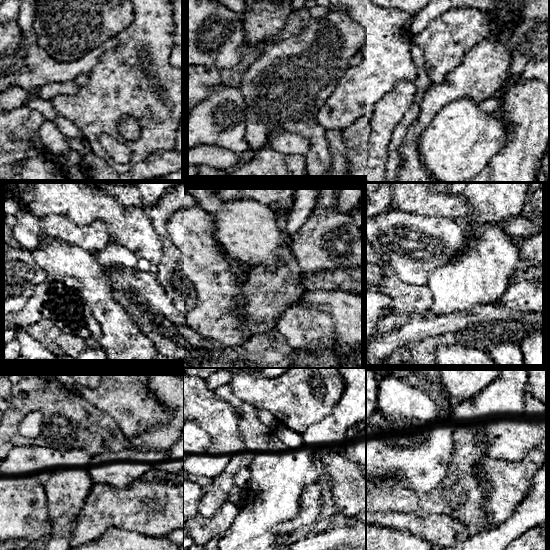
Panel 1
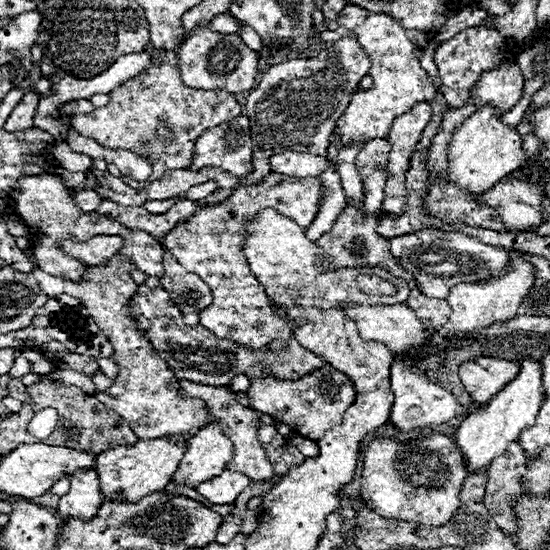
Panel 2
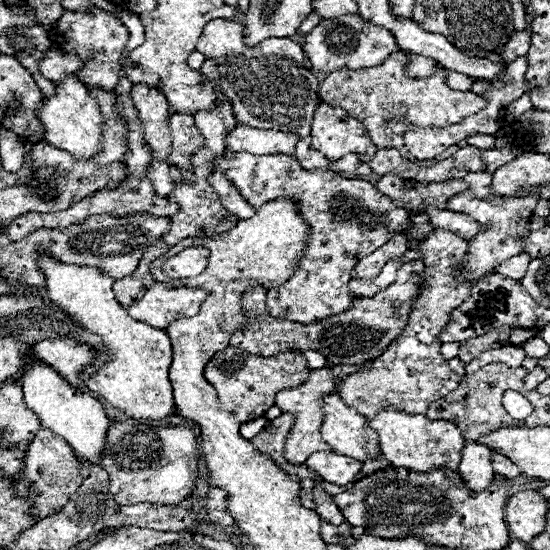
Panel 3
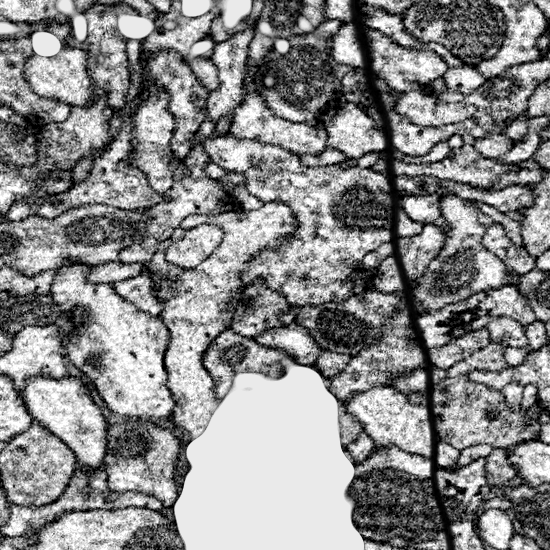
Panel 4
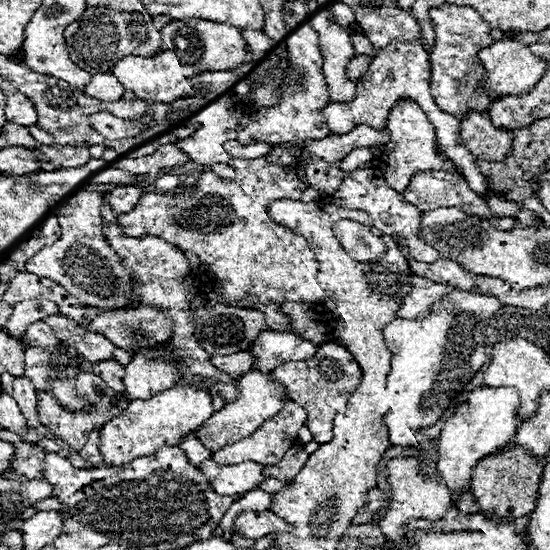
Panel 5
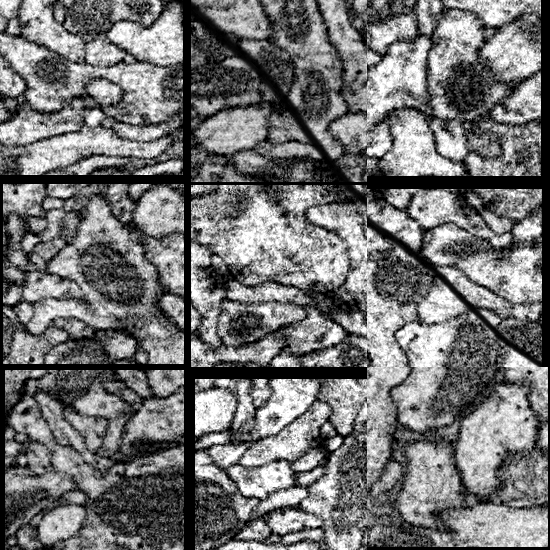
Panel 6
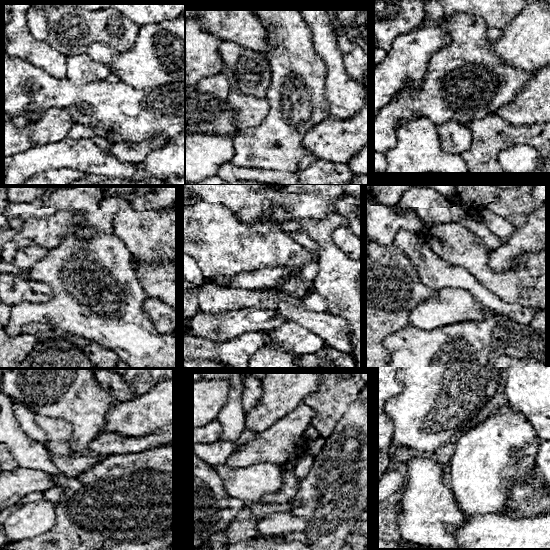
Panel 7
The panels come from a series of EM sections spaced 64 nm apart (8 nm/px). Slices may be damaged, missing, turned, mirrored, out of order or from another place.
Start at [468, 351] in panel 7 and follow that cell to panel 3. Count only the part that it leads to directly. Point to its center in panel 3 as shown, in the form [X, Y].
[134, 380]

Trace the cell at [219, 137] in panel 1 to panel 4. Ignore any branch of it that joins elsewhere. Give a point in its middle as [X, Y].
[349, 130]

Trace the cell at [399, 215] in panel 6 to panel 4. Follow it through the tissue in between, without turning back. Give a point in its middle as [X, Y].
[193, 193]

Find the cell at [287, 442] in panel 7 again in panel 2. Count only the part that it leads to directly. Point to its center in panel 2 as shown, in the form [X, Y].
[241, 423]

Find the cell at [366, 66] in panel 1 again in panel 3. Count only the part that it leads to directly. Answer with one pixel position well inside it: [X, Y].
[170, 29]

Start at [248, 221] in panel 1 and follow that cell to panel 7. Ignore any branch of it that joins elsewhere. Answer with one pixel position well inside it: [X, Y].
[377, 295]

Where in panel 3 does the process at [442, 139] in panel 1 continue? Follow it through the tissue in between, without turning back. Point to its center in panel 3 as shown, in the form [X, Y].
[72, 123]

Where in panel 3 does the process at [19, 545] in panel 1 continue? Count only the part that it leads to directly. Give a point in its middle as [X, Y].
[546, 543]

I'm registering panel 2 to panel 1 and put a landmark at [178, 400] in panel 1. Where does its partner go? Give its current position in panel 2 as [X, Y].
[190, 403]

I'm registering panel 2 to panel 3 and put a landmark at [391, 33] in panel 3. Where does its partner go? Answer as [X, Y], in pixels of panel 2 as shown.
[172, 53]

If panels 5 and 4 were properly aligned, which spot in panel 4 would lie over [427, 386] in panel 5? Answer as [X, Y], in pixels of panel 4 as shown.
[122, 381]

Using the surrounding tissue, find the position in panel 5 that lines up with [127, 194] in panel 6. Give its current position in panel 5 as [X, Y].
[114, 200]

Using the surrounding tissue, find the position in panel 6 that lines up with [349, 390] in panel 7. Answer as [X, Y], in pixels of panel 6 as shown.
[366, 384]

